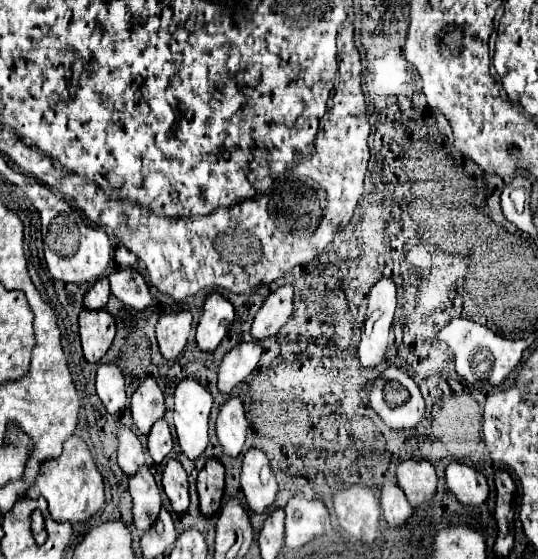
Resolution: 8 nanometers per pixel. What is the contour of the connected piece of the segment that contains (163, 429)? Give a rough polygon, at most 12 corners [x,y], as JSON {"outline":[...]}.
{"outline":[[160,418],[148,434],[148,452],[156,464],[172,450],[168,422]]}

